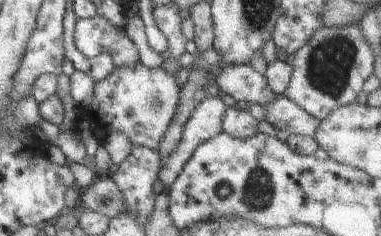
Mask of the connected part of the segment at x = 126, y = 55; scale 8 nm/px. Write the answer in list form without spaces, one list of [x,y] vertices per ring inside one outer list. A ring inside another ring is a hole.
[[[102,17],[79,19],[75,26],[75,45],[91,59],[101,52],[110,51],[116,65],[131,65],[140,61],[138,50],[125,30],[120,33]]]

